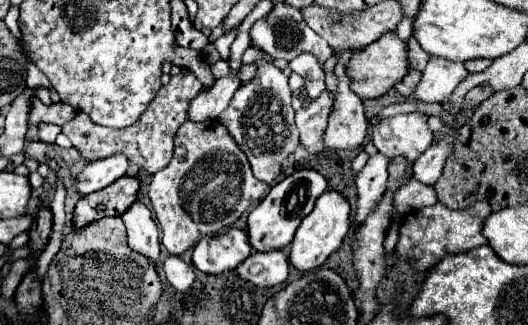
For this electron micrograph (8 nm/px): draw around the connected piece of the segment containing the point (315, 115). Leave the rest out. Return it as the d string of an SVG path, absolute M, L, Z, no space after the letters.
M324 91L318 99L314 99L308 107L296 111L296 125L300 129L300 141L308 149L308 153L322 151L322 133L326 129L326 121L332 109L332 95Z

